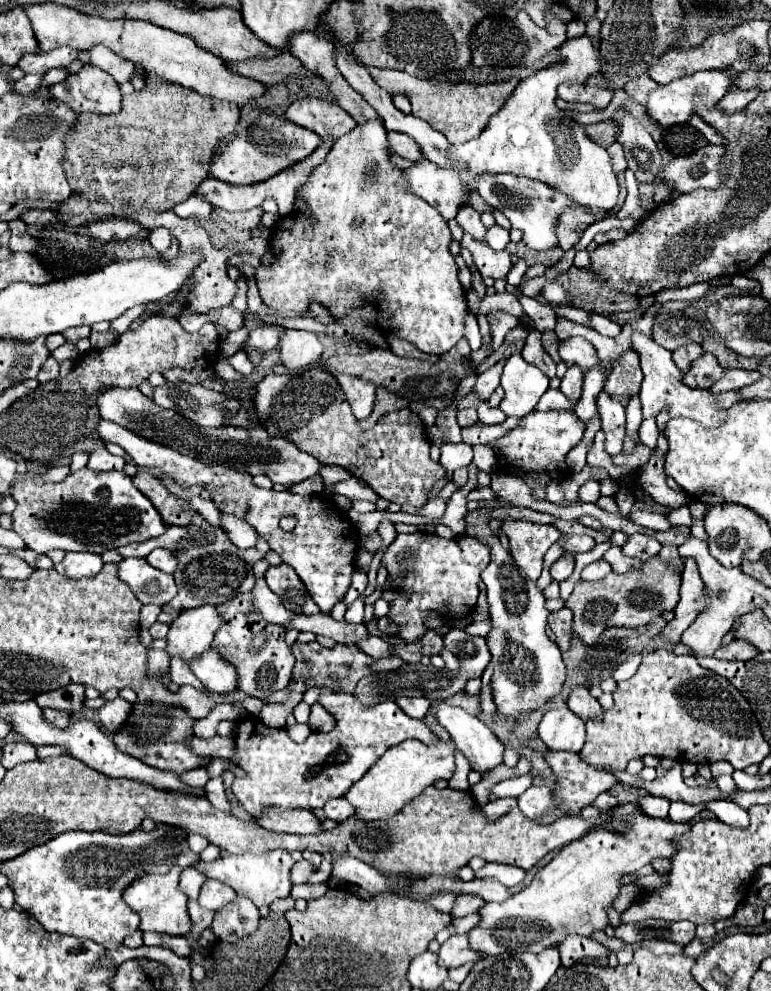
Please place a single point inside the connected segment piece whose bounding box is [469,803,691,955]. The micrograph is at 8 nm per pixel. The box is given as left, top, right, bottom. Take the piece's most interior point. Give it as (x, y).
(569, 896)

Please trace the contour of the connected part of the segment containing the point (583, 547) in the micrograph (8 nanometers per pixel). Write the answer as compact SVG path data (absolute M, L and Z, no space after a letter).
M569 535L567 541L563 543L563 549L569 553L581 553L581 551L591 551L595 547L595 539L589 535Z

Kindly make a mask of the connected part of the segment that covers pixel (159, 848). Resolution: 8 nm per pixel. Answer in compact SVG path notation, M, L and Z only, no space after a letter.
M155 829L153 833L133 831L127 835L111 835L107 831L71 831L57 835L55 839L37 845L9 861L1 863L1 873L7 875L9 887L15 891L15 903L23 907L23 911L31 913L47 931L57 931L63 935L73 935L79 939L93 939L105 949L117 949L123 945L127 935L133 935L139 927L139 915L123 901L123 891L141 875L165 875L173 865L191 867L199 861L199 855L193 853L187 845L187 839L181 833L167 833L165 829Z

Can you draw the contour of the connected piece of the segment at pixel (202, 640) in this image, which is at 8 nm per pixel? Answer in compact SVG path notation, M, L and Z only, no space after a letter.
M203 605L183 611L171 623L165 651L171 657L181 657L185 663L201 657L211 647L219 623L221 621L215 605Z

